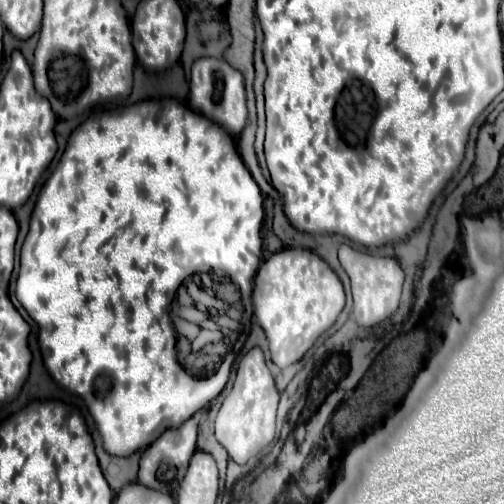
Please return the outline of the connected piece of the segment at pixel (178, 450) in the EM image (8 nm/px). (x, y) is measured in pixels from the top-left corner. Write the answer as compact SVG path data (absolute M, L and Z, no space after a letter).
M194 417L188 419L188 423L182 423L178 429L164 431L164 435L142 453L138 481L148 489L172 493L174 487L178 487L178 483L184 479L184 475L188 471L188 463L190 463L192 455L196 453L196 439L198 439L198 423Z

